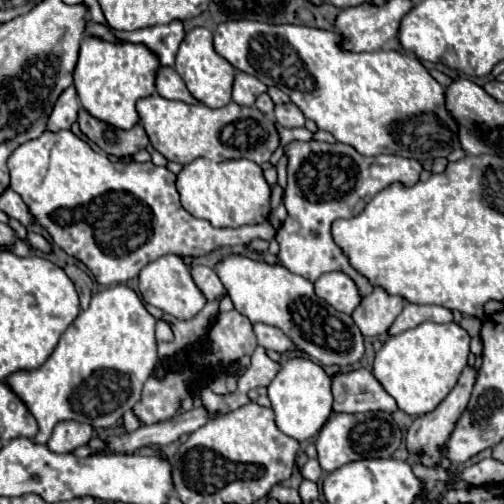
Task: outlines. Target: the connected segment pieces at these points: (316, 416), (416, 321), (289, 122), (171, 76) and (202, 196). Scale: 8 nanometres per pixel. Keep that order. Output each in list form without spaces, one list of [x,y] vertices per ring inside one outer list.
[[[292,357],[288,359],[274,381],[268,385],[268,397],[272,401],[272,409],[276,413],[276,425],[288,437],[296,441],[306,441],[318,435],[332,413],[332,393],[330,393],[330,377],[324,369],[312,363],[308,357]]]
[[[406,303],[402,313],[396,317],[396,321],[390,327],[390,335],[398,335],[406,329],[412,329],[424,321],[434,323],[450,323],[452,311],[438,305],[418,305],[418,303]]]
[[[284,103],[284,105],[276,105],[276,121],[282,125],[282,127],[302,127],[306,123],[304,119],[304,113],[294,105],[294,103]]]
[[[160,67],[156,71],[156,91],[166,99],[178,99],[184,103],[198,103],[196,99],[192,99],[184,81],[180,79],[180,75],[172,67]]]
[[[194,159],[192,163],[184,165],[184,169],[178,173],[176,187],[180,193],[182,207],[194,217],[210,221],[214,227],[242,227],[242,225],[262,223],[270,211],[270,187],[264,181],[262,169],[248,159],[222,161],[222,163],[212,163],[210,159]]]

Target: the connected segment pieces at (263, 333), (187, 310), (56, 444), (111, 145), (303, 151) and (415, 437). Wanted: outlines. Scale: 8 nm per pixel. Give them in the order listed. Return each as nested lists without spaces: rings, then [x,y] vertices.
[[[256,323],[254,333],[256,333],[256,339],[258,339],[258,345],[262,345],[264,349],[274,349],[280,355],[284,355],[284,353],[300,353],[300,349],[292,343],[292,339],[288,339],[278,327]]]
[[[164,255],[164,257],[148,263],[148,267],[144,267],[140,271],[140,285],[138,287],[140,287],[140,295],[142,295],[144,303],[154,305],[180,321],[188,321],[194,315],[198,315],[206,303],[204,295],[200,293],[200,289],[194,285],[194,281],[190,277],[190,269],[176,255]]]
[[[62,421],[56,425],[50,441],[46,443],[52,453],[72,453],[74,449],[88,445],[92,439],[92,427],[76,421]]]
[[[84,109],[78,115],[78,123],[80,123],[82,133],[90,141],[94,141],[106,155],[114,155],[114,157],[134,155],[140,149],[146,149],[150,143],[142,125],[134,125],[132,129],[122,131],[122,129],[116,129],[116,127],[104,123],[104,121],[94,119]]]
[[[292,141],[284,147],[288,157],[288,195],[284,195],[284,205],[288,211],[286,221],[276,233],[280,243],[278,263],[288,271],[316,281],[328,271],[344,271],[350,275],[362,291],[362,297],[372,293],[372,283],[364,279],[350,263],[344,251],[332,239],[332,223],[336,219],[352,219],[364,209],[364,203],[388,187],[388,183],[418,183],[422,165],[416,159],[406,159],[400,155],[376,155],[364,157],[354,147],[344,143],[322,143],[322,141]]]
[[[466,365],[464,371],[462,371],[462,375],[460,375],[460,379],[458,379],[458,383],[456,383],[456,387],[448,393],[448,397],[446,397],[434,411],[430,411],[430,413],[418,417],[418,419],[410,425],[408,437],[406,437],[406,441],[408,441],[408,451],[412,451],[412,453],[424,451],[424,453],[420,455],[424,465],[436,465],[436,463],[444,457],[442,451],[440,451],[440,445],[444,445],[444,441],[450,437],[450,433],[452,433],[452,429],[454,429],[458,417],[460,417],[462,411],[466,409],[468,399],[470,399],[470,395],[472,395],[474,381],[476,381],[476,369],[474,369],[472,365]]]

